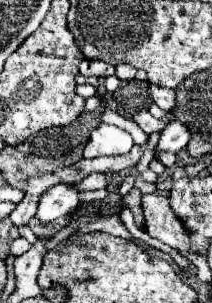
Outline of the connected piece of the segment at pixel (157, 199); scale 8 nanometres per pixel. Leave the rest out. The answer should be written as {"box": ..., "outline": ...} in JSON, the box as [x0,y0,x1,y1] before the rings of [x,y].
{"box":[142,194,190,252],"outline":[[[144,194],[142,208],[146,216],[146,232],[168,246],[188,252],[190,234],[182,228],[182,222],[170,212],[170,200],[162,194]]]}

